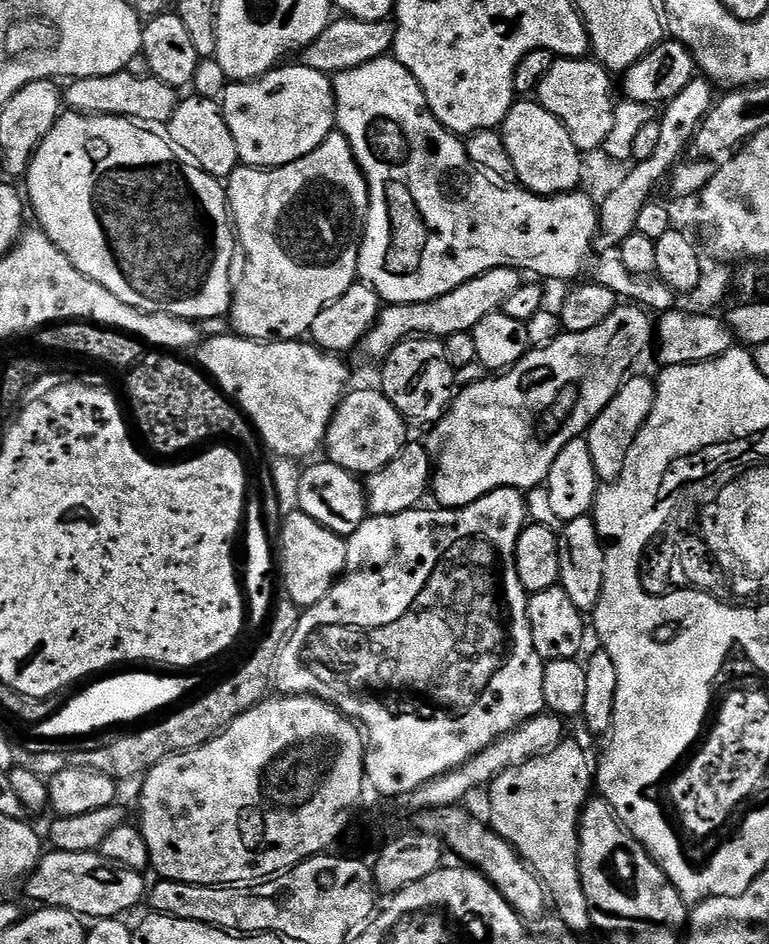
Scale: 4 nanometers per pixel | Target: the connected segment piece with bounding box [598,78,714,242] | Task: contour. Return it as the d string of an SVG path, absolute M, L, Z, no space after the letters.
M697 78L682 90L674 99L663 105L664 117L658 120L660 133L658 134L658 146L654 146L654 154L650 158L632 164L630 174L627 179L620 184L618 189L611 191L603 197L602 205L599 207L602 232L612 240L623 242L637 231L636 223L643 207L653 199L652 191L660 184L660 179L667 177L681 163L680 155L684 152L684 147L691 145L696 139L696 133L701 124L707 118L708 113L714 105L712 98L713 81L707 78Z

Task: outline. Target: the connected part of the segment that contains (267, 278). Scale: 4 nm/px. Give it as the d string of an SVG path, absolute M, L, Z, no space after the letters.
M333 130L331 134L306 158L298 158L298 162L290 162L281 168L250 168L238 166L232 175L227 177L228 206L234 221L234 227L238 233L238 244L242 249L242 256L248 261L244 264L244 277L239 277L234 288L232 307L230 309L231 331L238 336L244 336L247 340L299 340L307 337L312 330L314 318L322 314L322 310L334 303L342 294L352 289L352 285L358 280L358 258L360 257L360 242L365 239L366 225L368 223L368 207L372 205L372 199L368 193L368 183L364 172L358 166L356 155L352 152L350 142L339 130Z

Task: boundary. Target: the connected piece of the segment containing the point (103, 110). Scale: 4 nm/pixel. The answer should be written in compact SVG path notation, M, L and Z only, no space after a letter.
M132 70L116 72L113 76L76 78L69 84L72 85L68 88L68 96L66 92L66 104L76 114L127 116L130 120L140 121L148 126L164 126L172 119L178 103L177 89L151 74L135 76Z

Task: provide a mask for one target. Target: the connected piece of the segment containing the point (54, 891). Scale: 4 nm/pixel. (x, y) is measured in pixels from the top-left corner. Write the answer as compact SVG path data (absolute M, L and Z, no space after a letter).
M48 850L41 855L40 863L35 872L27 877L28 896L32 900L41 900L41 905L49 908L64 908L67 912L72 912L75 916L89 918L93 921L110 920L123 917L123 912L128 912L131 908L136 908L146 900L145 877L133 870L133 868L121 868L101 856L99 851L94 852L57 852Z

